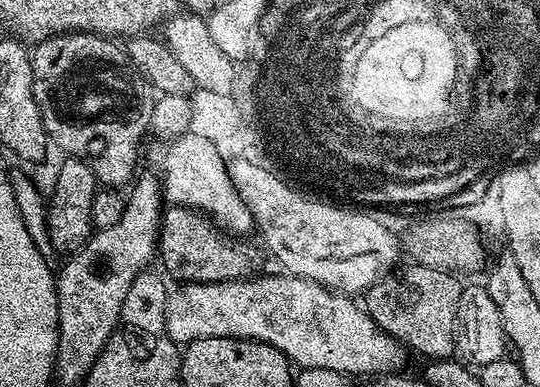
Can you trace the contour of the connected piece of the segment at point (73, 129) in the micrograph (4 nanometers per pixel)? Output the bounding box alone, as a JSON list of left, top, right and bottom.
[31,32,156,188]

